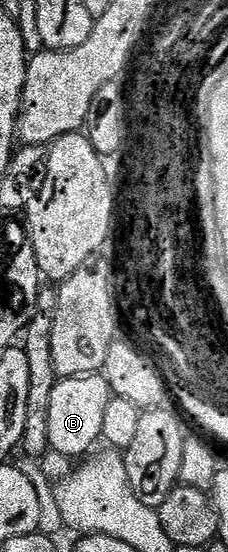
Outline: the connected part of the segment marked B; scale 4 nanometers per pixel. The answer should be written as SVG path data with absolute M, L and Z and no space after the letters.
M104 374L80 375L70 379L58 378L55 389L51 393L50 448L68 457L88 456L101 439L103 417L107 414L110 398L109 383Z

